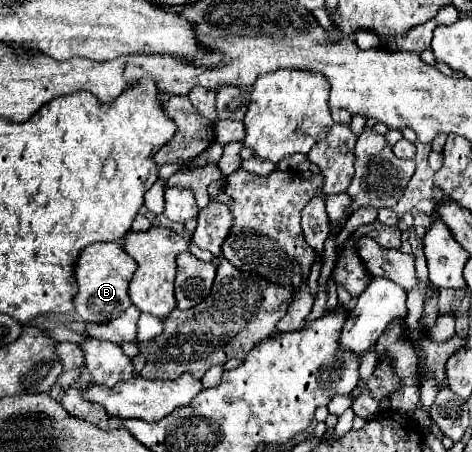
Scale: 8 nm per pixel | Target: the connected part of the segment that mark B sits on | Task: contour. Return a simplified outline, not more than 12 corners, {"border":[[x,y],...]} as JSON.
{"border":[[88,245],[74,265],[76,313],[108,323],[132,303],[136,261]]}

